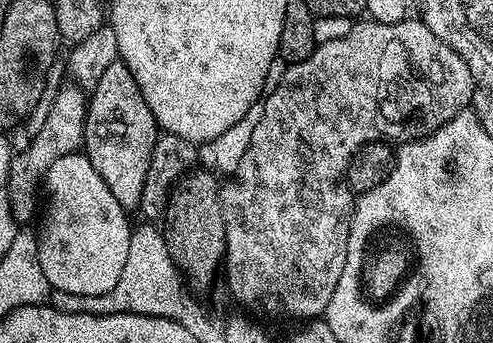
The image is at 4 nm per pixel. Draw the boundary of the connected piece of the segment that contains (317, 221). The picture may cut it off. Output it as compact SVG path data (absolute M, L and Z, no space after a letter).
M406 17L397 23L353 22L350 33L339 37L336 41L317 43L314 53L306 57L306 61L289 63L284 68L284 75L276 87L267 92L263 100L264 112L262 121L254 125L254 137L250 137L250 149L246 149L238 169L231 176L228 184L220 187L220 208L224 218L224 254L226 271L228 267L228 291L244 307L257 311L260 315L289 315L299 321L312 321L323 316L330 305L330 297L334 297L334 288L338 285L338 277L342 277L342 269L346 265L346 249L350 221L354 210L354 192L346 182L348 163L352 154L362 145L387 140L391 133L396 141L405 137L423 137L437 131L447 119L452 119L465 110L472 102L474 80L466 61L454 49L450 49L424 24L423 18Z

